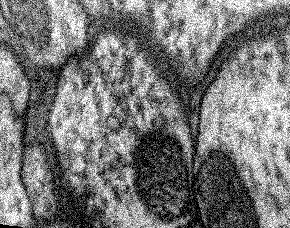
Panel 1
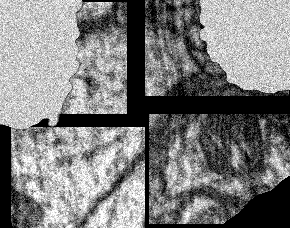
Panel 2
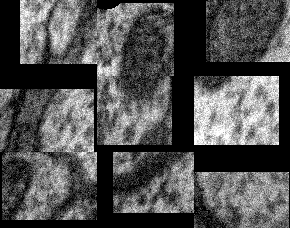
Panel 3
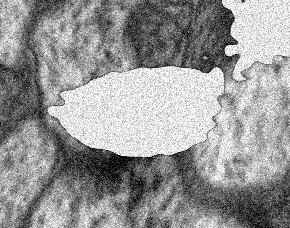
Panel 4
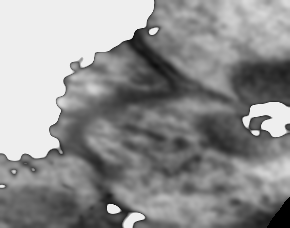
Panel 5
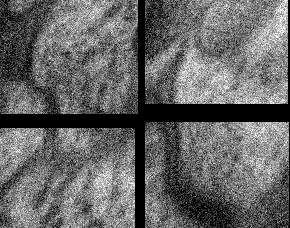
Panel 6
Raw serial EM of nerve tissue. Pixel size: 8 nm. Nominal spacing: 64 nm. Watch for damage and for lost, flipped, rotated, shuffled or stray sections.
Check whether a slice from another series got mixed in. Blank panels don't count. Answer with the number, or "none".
2

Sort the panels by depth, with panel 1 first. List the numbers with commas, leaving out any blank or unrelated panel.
1, 3, 5, 6, 4

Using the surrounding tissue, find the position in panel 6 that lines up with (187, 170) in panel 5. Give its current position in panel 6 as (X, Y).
(102, 47)

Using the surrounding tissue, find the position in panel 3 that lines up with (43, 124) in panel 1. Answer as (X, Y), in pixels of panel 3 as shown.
(42, 109)

